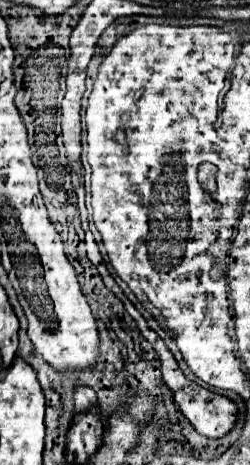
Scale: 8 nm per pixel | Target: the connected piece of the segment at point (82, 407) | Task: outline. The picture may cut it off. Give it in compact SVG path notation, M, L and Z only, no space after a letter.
M78 386L74 390L74 404L76 404L76 412L88 412L92 408L98 408L98 396L92 388Z

